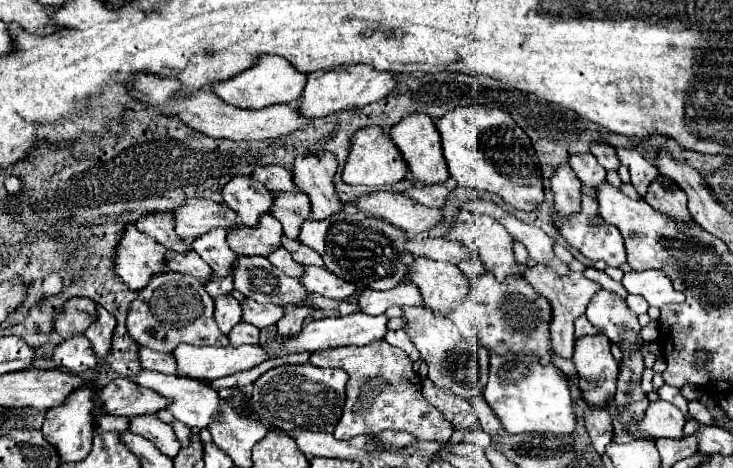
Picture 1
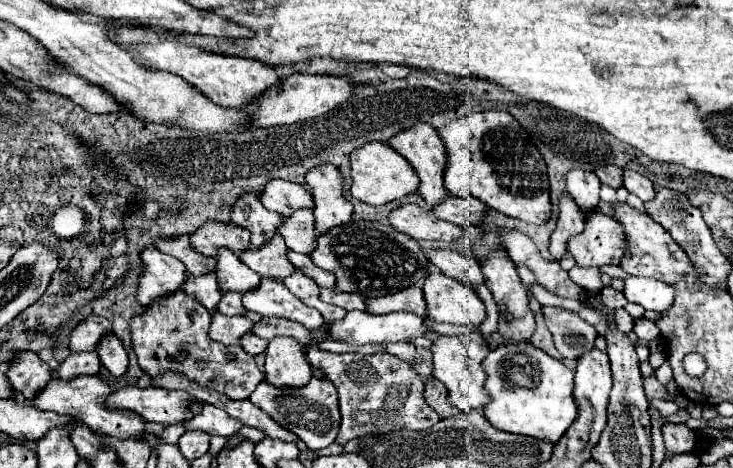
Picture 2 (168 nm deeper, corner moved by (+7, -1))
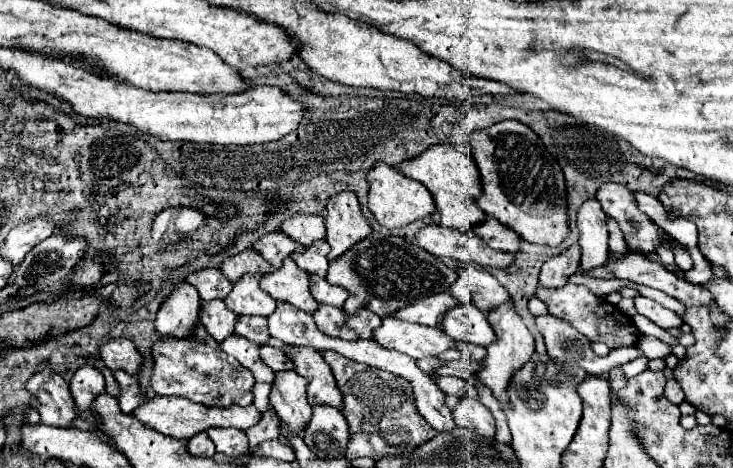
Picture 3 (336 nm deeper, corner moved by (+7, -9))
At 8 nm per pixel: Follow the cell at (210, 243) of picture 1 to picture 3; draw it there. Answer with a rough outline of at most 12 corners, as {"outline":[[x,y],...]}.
{"outline":[[243,275],[225,305],[237,315],[267,317],[277,301],[259,279]]}

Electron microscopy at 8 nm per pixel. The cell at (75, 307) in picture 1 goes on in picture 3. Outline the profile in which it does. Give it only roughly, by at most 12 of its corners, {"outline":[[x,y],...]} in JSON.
{"outline":[[129,339],[101,345],[111,371],[137,375],[143,355]]}

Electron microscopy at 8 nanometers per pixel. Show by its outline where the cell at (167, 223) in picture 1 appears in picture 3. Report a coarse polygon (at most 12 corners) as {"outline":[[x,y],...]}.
{"outline":[[203,269],[187,281],[201,301],[225,299],[233,283],[219,269]]}

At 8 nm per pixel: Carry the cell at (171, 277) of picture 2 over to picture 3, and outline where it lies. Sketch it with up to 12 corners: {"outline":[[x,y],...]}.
{"outline":[[183,283],[161,305],[155,329],[189,337],[199,325],[201,299]]}

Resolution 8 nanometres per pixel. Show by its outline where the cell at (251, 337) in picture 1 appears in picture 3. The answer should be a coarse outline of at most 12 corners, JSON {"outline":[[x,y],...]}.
{"outline":[[269,345],[261,347],[261,359],[273,371],[293,369],[291,359]]}

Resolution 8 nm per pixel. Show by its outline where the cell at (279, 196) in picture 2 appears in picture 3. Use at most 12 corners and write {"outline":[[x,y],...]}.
{"outline":[[293,215],[281,231],[303,247],[325,239],[319,215]]}

